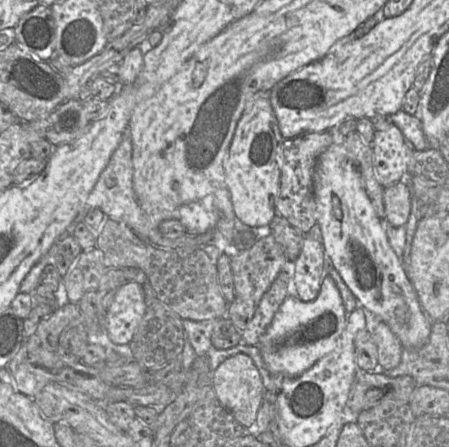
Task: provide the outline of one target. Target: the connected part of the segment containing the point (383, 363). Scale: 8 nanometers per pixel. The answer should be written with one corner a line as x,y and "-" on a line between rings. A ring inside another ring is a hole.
379,320
371,337
378,349
378,364
383,370
397,367
401,361
403,347
389,326

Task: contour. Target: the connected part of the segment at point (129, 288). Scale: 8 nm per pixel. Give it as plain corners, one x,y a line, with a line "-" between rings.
136,281
123,283
107,309
105,330
115,344
132,340
147,310
143,287

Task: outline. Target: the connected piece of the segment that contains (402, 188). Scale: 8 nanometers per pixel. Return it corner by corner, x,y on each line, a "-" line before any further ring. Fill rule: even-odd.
404,181
394,183
383,191
385,223
404,226
411,213
411,191

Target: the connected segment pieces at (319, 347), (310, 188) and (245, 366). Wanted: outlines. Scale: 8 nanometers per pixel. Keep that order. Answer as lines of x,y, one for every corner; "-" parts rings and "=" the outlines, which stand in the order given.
329,275
323,277
320,292
312,302
303,302
294,293
290,294
281,304
258,344
266,368
277,376
300,376
336,348
346,321
347,315
340,292
=
335,131
307,132
285,139
283,143
284,165
281,172
281,185
276,201
276,213
303,234
317,226
316,200
314,196
314,174
319,156
337,140
=
236,354
227,358
213,372
215,394
233,417
245,428
254,424
264,396
261,375
253,360
246,354

